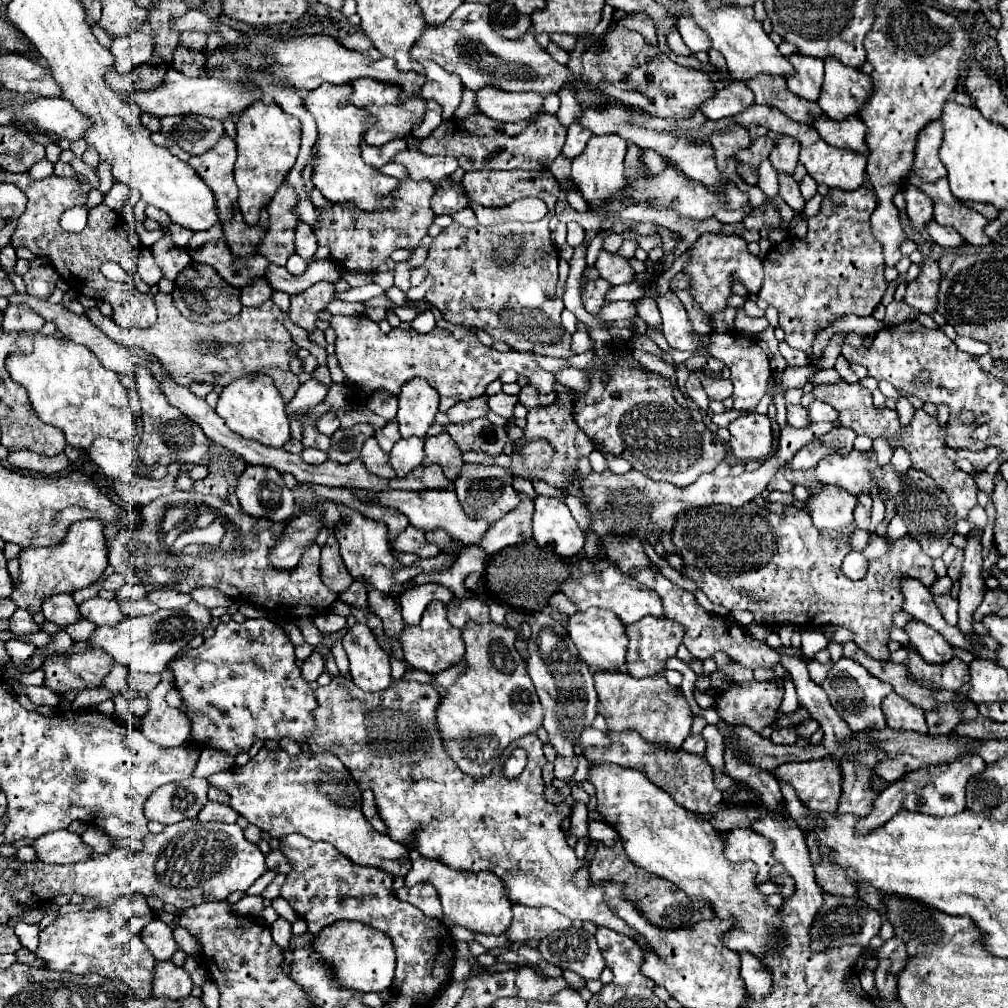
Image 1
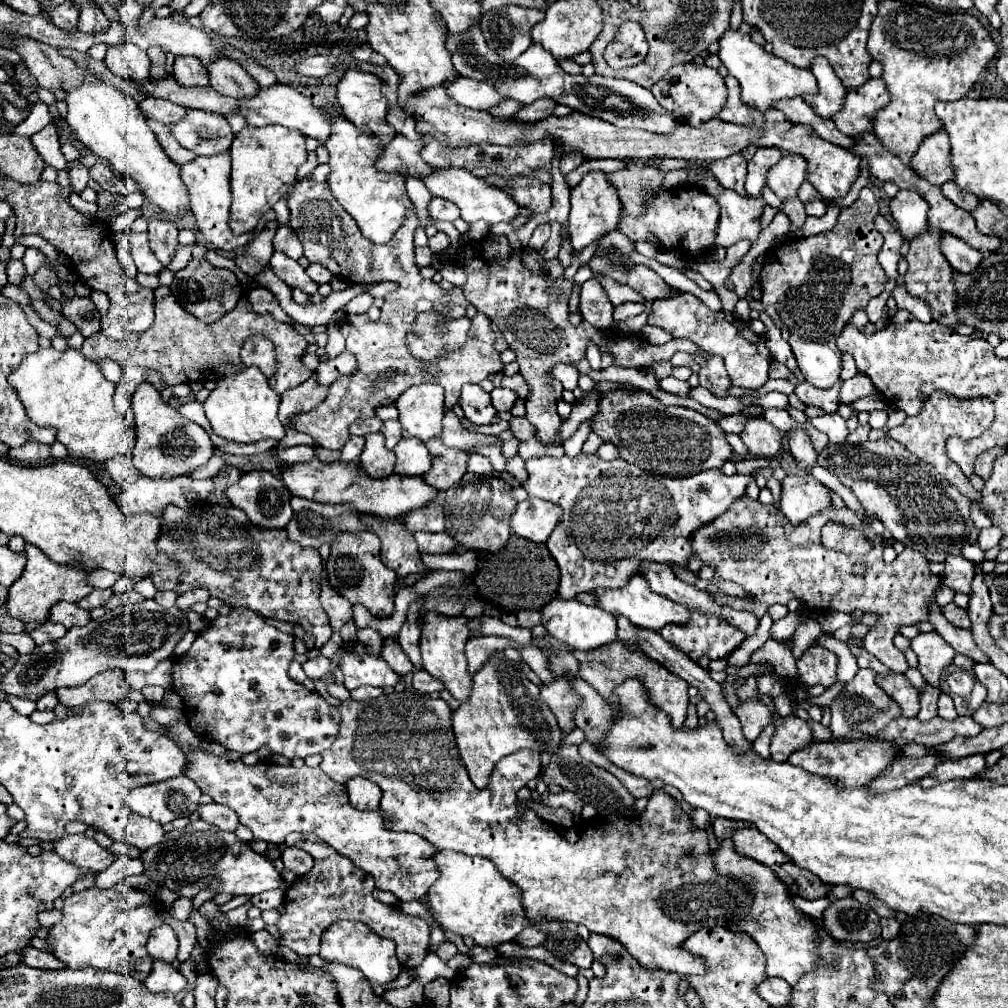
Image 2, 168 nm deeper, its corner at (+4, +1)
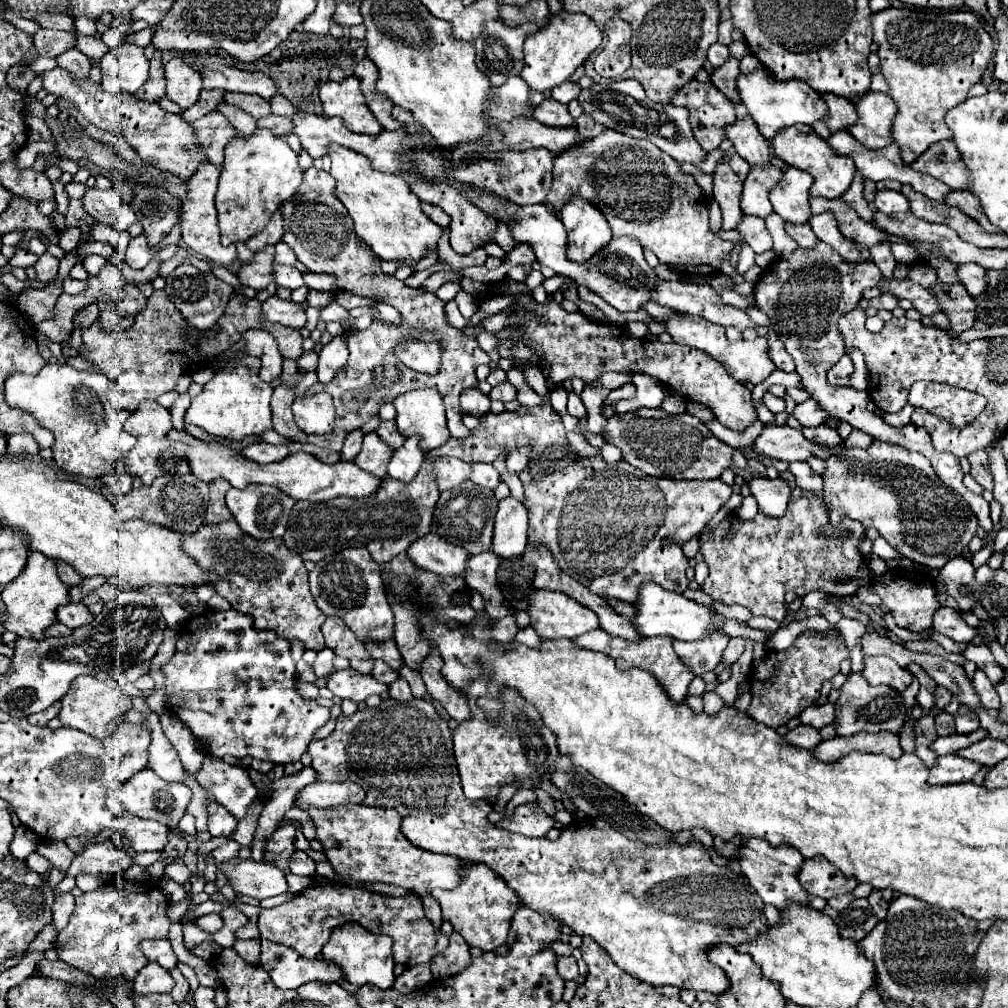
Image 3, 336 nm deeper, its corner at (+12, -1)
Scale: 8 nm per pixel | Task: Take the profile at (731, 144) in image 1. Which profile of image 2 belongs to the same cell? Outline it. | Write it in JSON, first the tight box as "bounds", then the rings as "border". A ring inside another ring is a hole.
{"bounds":[710,153,746,197],"border":[[[734,153],[726,159],[716,159],[710,163],[710,171],[720,179],[726,189],[734,189],[738,195],[746,197],[744,179],[746,179],[746,159],[742,153]]]}

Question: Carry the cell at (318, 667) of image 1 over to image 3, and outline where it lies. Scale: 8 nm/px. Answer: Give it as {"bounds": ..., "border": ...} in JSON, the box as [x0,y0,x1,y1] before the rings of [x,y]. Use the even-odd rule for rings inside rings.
{"bounds":[314,649,334,677],"border":[[[322,649],[320,653],[318,653],[318,657],[316,657],[316,661],[314,661],[314,673],[318,675],[318,677],[326,677],[326,675],[330,675],[332,671],[334,671],[334,665],[332,665],[332,649]]]}

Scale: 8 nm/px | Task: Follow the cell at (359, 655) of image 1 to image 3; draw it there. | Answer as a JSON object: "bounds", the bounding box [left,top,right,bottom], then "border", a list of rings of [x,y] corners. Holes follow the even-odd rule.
{"bounds":[326,669,388,703],"border":[[[344,669],[344,671],[334,671],[328,677],[326,685],[336,697],[340,699],[352,699],[356,703],[366,701],[370,695],[382,695],[388,691],[384,683],[378,683],[372,679],[372,675],[362,675],[354,669]]]}

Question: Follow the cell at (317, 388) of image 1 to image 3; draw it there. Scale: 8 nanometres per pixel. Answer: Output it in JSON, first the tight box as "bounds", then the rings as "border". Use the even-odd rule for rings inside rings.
{"bounds":[316,333,348,383],"border":[[[346,333],[336,335],[330,343],[322,345],[320,349],[320,363],[316,369],[316,375],[320,379],[320,383],[330,383],[338,369],[344,367],[346,359],[348,359],[348,345],[346,345]]]}

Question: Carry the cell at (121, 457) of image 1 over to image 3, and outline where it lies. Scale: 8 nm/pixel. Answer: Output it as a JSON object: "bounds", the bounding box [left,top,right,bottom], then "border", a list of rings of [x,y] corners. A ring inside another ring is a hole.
{"bounds":[104,461,132,497],"border":[[[116,461],[116,463],[114,463],[114,469],[112,469],[110,475],[104,477],[104,483],[106,483],[108,489],[110,489],[114,495],[118,495],[118,497],[122,497],[122,495],[126,495],[126,493],[132,491],[132,477],[130,477],[130,473],[126,471],[126,467],[124,467],[122,461]]]}

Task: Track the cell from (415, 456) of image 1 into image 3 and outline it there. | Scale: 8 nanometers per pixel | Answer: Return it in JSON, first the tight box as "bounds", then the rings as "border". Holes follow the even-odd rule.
{"bounds":[388,437,424,483],"border":[[[408,437],[406,443],[394,451],[394,455],[388,463],[388,475],[392,479],[408,483],[416,477],[422,461],[424,461],[424,451],[420,449],[418,443],[420,443],[420,439]]]}

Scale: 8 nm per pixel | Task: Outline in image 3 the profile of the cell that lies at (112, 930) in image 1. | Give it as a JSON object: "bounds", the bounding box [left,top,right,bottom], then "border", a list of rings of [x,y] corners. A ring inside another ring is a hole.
{"bounds":[56,879,170,981],"border":[[[126,879],[104,883],[98,889],[76,897],[76,909],[70,923],[56,939],[58,957],[72,967],[90,971],[90,975],[96,975],[98,979],[126,977],[132,981],[148,963],[140,951],[140,941],[168,937],[170,919],[166,915],[166,907],[168,901],[158,885],[142,885]]]}

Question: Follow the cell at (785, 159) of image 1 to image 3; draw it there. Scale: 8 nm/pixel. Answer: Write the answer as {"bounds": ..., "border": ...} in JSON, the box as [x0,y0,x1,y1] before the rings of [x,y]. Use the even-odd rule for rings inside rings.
{"bounds":[772,167,814,223],"border":[[[788,167],[784,171],[784,179],[776,191],[772,191],[772,207],[774,211],[790,223],[808,223],[812,217],[810,211],[810,187],[814,179],[806,171],[796,171]]]}

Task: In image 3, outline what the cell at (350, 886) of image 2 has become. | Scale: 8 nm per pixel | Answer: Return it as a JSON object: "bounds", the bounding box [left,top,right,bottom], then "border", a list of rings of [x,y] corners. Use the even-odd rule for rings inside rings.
{"bounds":[258,879,436,967],"border":[[[316,879],[308,889],[304,889],[290,901],[260,911],[258,929],[262,939],[284,943],[300,951],[300,955],[312,957],[322,951],[332,929],[348,921],[360,923],[368,931],[390,935],[394,939],[394,961],[404,967],[428,963],[436,955],[436,927],[426,919],[420,895],[406,893],[404,897],[388,897],[362,887],[348,887],[322,879]]]}

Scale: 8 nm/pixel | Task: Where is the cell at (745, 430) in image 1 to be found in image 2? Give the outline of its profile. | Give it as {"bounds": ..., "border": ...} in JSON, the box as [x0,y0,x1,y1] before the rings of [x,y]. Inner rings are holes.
{"bounds":[740,417,782,457],"border":[[[762,417],[748,419],[740,437],[756,457],[774,457],[782,451],[782,433]]]}

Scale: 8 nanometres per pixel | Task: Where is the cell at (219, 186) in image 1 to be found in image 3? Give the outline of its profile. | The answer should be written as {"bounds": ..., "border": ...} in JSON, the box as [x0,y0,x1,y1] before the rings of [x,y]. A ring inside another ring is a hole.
{"bounds":[182,165,238,265],"border":[[[208,165],[202,167],[194,179],[188,181],[188,199],[184,201],[182,209],[184,209],[184,217],[182,217],[182,239],[186,243],[186,247],[194,249],[196,255],[200,255],[202,259],[208,259],[212,263],[218,265],[230,265],[232,261],[238,259],[236,255],[236,247],[222,247],[220,245],[220,233],[218,233],[218,221],[216,221],[216,209],[214,209],[214,193],[218,187],[218,177],[220,177],[220,169],[216,165]]]}

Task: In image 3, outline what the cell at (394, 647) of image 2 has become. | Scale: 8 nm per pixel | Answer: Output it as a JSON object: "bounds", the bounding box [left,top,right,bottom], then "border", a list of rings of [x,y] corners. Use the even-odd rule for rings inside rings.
{"bounds":[372,659,398,685],"border":[[[376,659],[376,661],[374,661],[374,669],[372,669],[372,677],[374,677],[376,681],[388,685],[388,683],[392,683],[392,681],[398,679],[398,673],[392,671],[392,669],[386,665],[386,661]]]}

